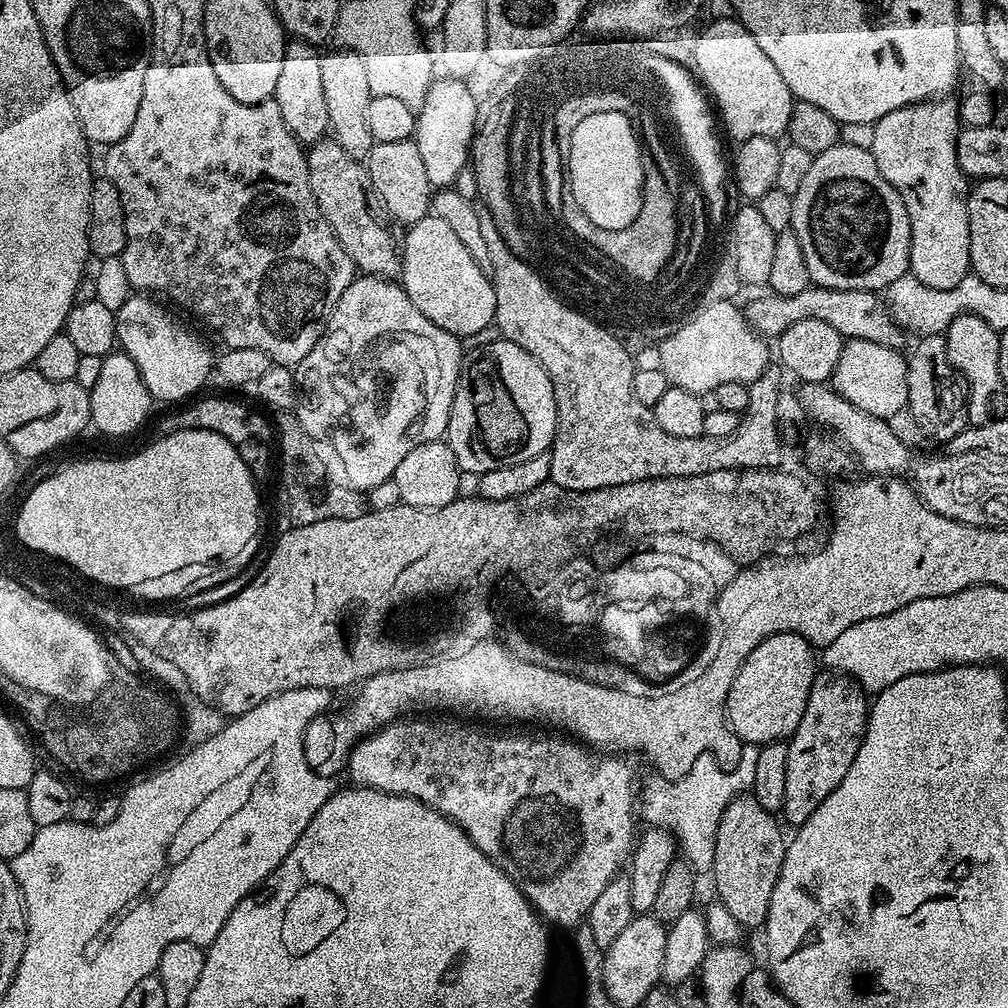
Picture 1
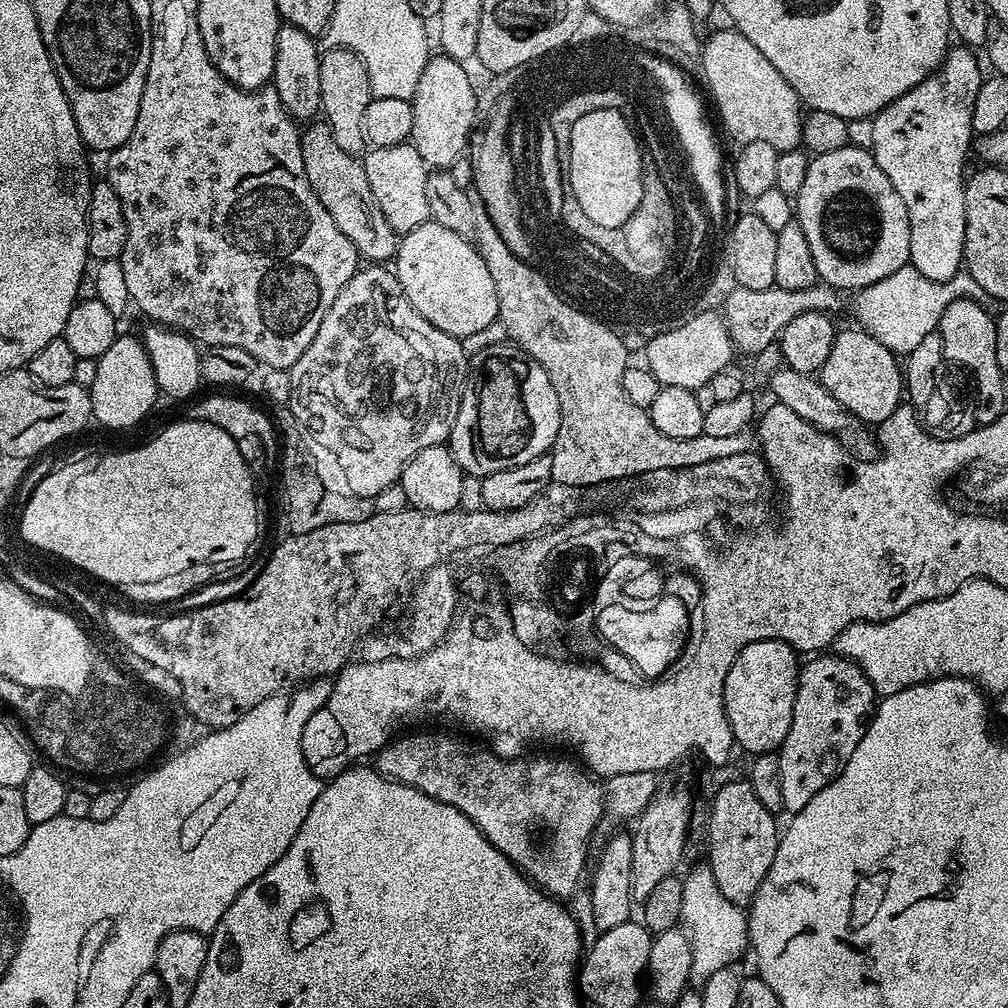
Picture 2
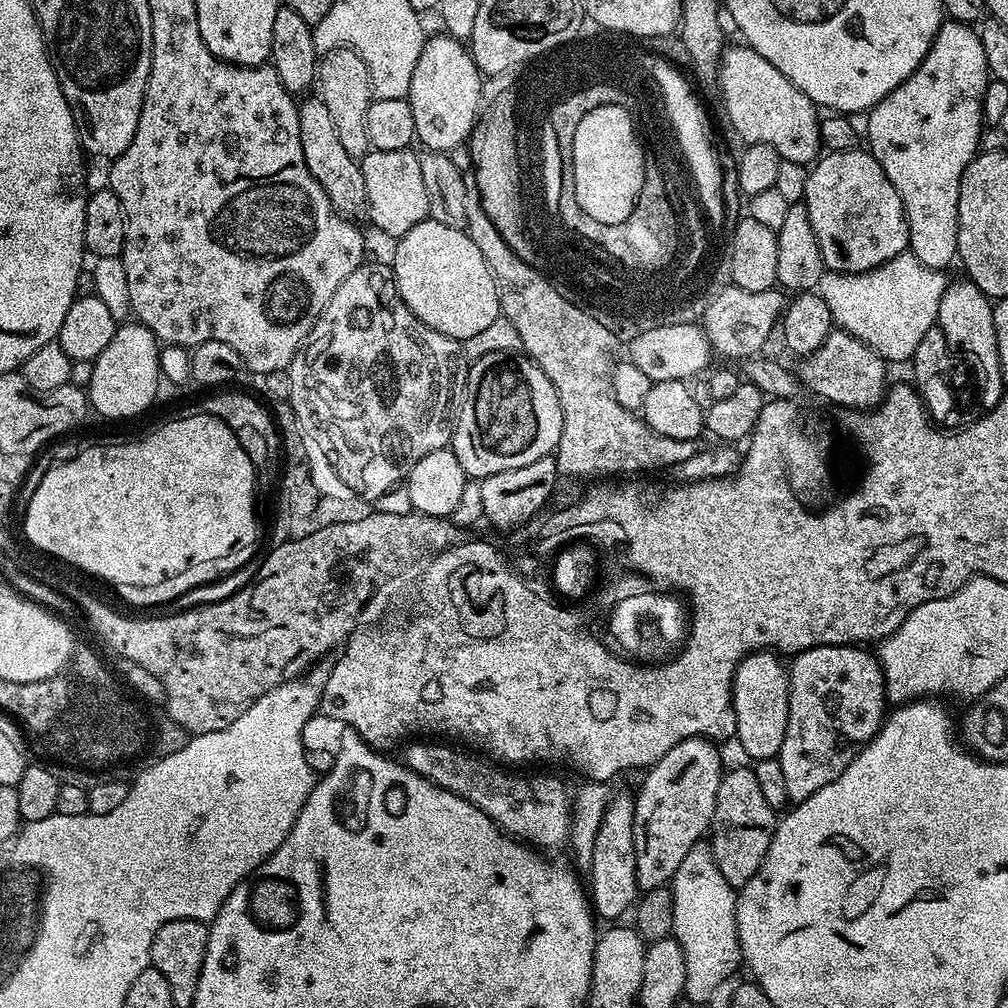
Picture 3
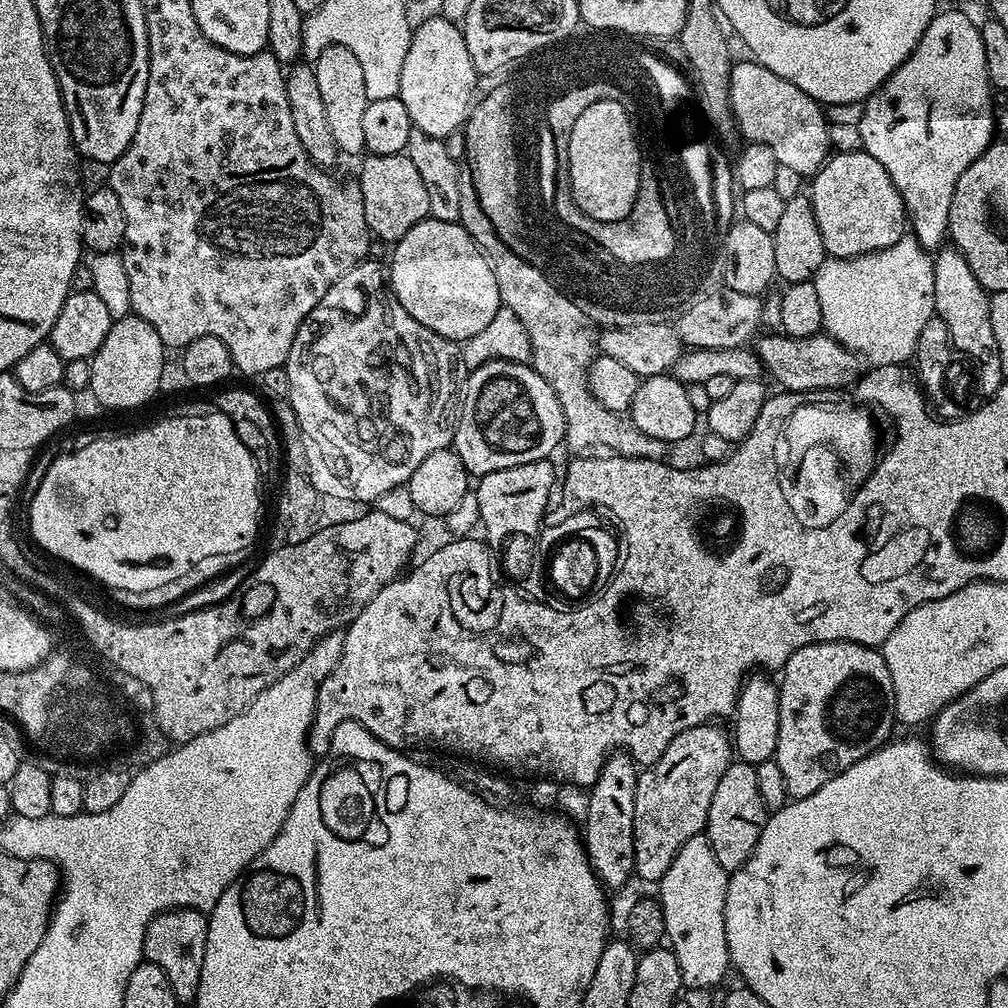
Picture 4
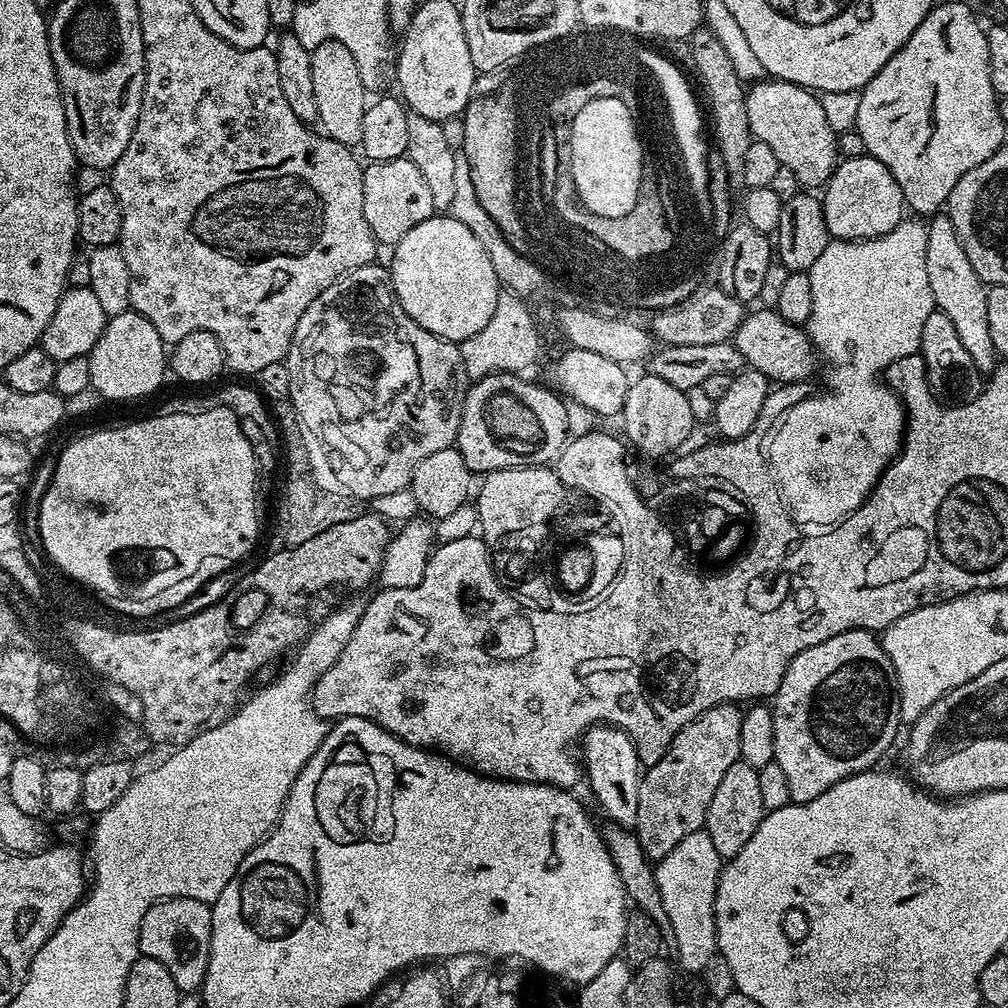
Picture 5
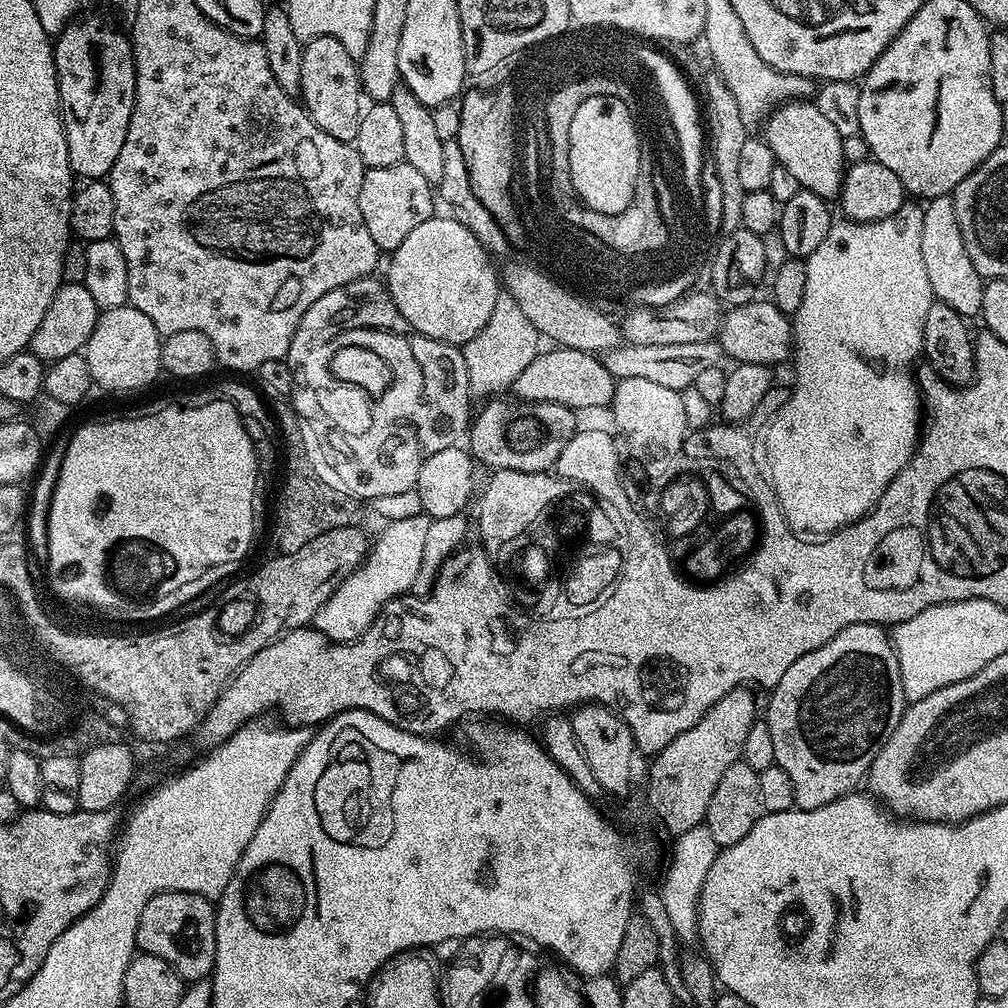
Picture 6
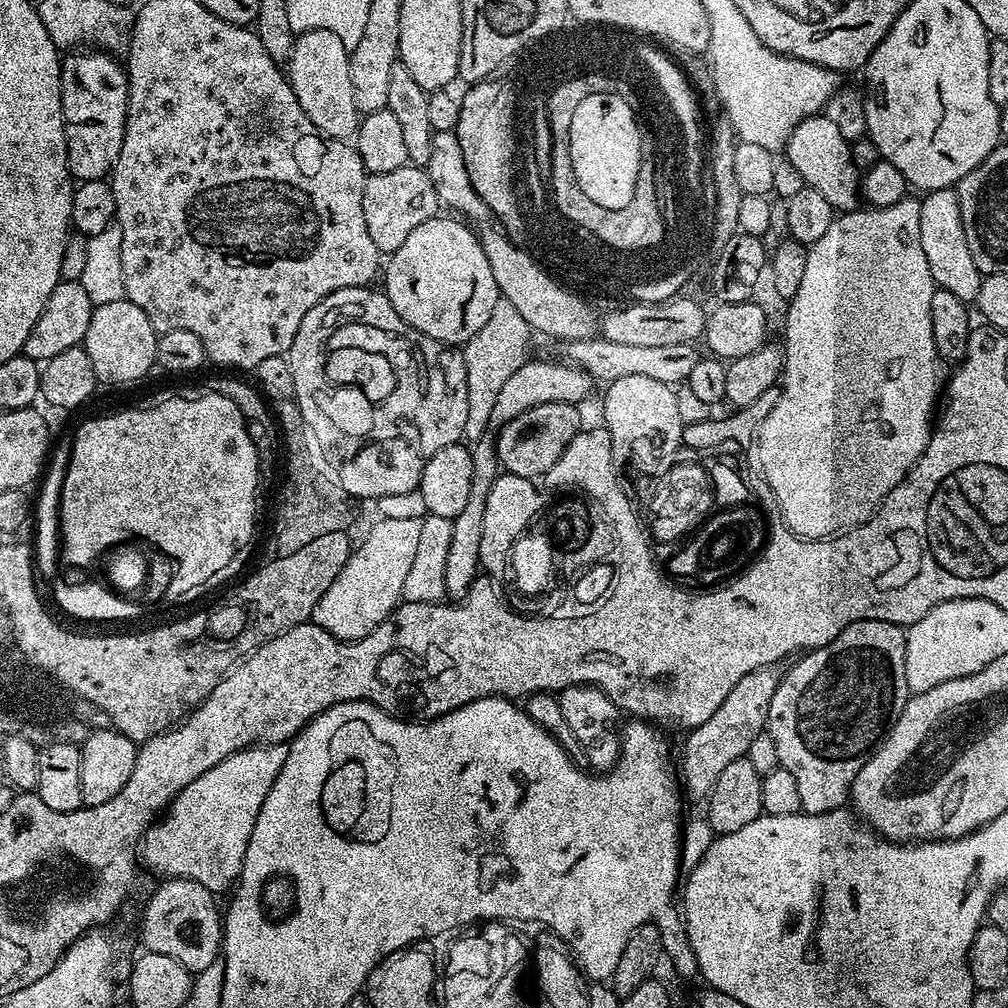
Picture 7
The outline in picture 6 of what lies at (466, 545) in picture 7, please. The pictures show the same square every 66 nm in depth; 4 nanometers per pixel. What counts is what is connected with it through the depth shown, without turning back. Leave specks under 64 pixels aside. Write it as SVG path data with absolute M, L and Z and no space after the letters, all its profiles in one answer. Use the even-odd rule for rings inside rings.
M549 347L549 352L540 350L526 370L512 382L511 391L520 402L538 404L561 404L573 410L580 408L607 409L614 398L616 379L606 370L603 359L590 352L573 348Z

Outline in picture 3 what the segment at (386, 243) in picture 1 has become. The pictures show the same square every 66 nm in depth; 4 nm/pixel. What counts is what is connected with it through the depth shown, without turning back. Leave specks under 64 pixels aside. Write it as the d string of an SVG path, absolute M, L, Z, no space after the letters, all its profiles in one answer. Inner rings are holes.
M308 94L299 101L298 134L302 142L302 158L306 158L310 174L320 183L322 190L326 190L337 212L349 218L363 217L368 211L368 203L366 182L362 182L362 170L357 157L346 154L342 141L338 139L338 129L334 126L330 110L326 110L326 102L322 102L319 95Z

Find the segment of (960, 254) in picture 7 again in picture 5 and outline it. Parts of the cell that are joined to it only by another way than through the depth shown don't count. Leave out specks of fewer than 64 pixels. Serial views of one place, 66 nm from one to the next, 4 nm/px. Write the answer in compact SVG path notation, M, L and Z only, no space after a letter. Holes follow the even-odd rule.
M947 214L933 215L927 225L926 278L930 278L932 303L939 312L946 314L946 318L950 318L950 322L954 322L954 330L978 371L981 374L991 373L998 363L998 357L994 342L990 342L990 325L986 319L989 285L984 284L978 274L974 274L974 266L970 266L966 250L962 250L962 242L958 242L954 222L950 222Z

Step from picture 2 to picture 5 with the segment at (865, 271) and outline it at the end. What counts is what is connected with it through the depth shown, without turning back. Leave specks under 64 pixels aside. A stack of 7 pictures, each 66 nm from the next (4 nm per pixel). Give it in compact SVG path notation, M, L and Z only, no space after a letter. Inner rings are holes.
M867 154L841 159L837 163L831 178L822 189L822 203L829 237L837 240L873 240L882 234L890 234L906 216L904 195L898 182L894 182L894 174L890 174L890 170L886 170L878 158Z

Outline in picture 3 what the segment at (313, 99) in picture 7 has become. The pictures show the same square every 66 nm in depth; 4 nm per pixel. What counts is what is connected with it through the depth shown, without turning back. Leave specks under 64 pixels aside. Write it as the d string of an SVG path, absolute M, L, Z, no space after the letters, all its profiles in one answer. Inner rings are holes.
M335 48L323 53L318 60L318 95L322 102L326 102L326 110L338 129L338 139L342 141L342 147L346 154L362 158L370 150L366 138L366 110L374 99L370 74L366 70L366 62L354 54L349 48Z

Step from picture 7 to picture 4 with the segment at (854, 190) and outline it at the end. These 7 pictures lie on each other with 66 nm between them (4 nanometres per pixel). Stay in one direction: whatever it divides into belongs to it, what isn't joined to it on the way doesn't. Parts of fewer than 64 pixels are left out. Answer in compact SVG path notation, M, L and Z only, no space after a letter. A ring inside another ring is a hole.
M747 59L741 64L740 61L733 63L730 78L729 96L739 135L753 144L770 146L774 158L778 158L782 166L792 167L800 176L815 176L830 155L830 124L825 109L798 90L798 86L786 82L786 78L778 78L778 74L766 70L755 59Z

